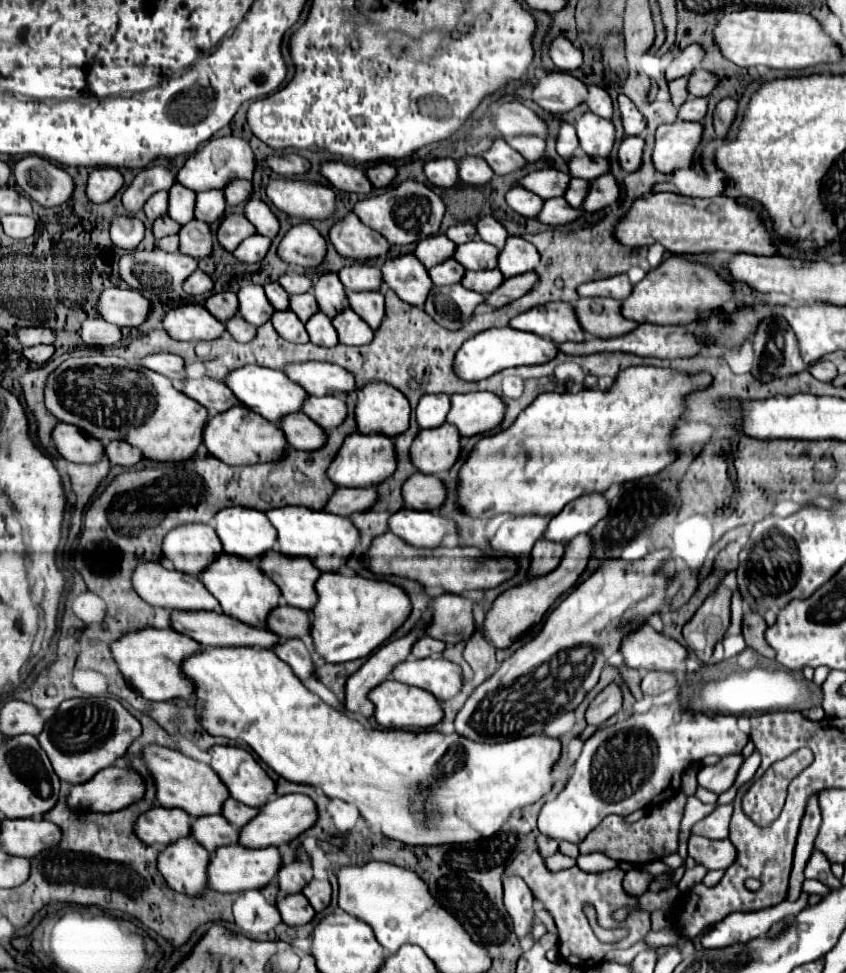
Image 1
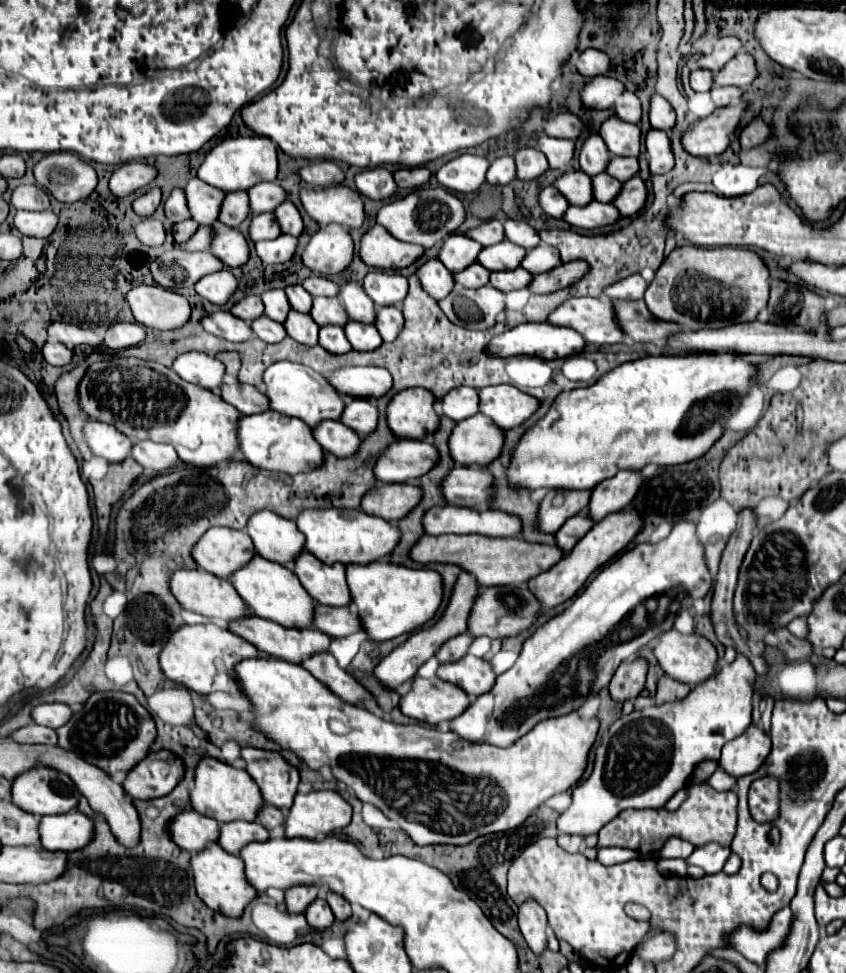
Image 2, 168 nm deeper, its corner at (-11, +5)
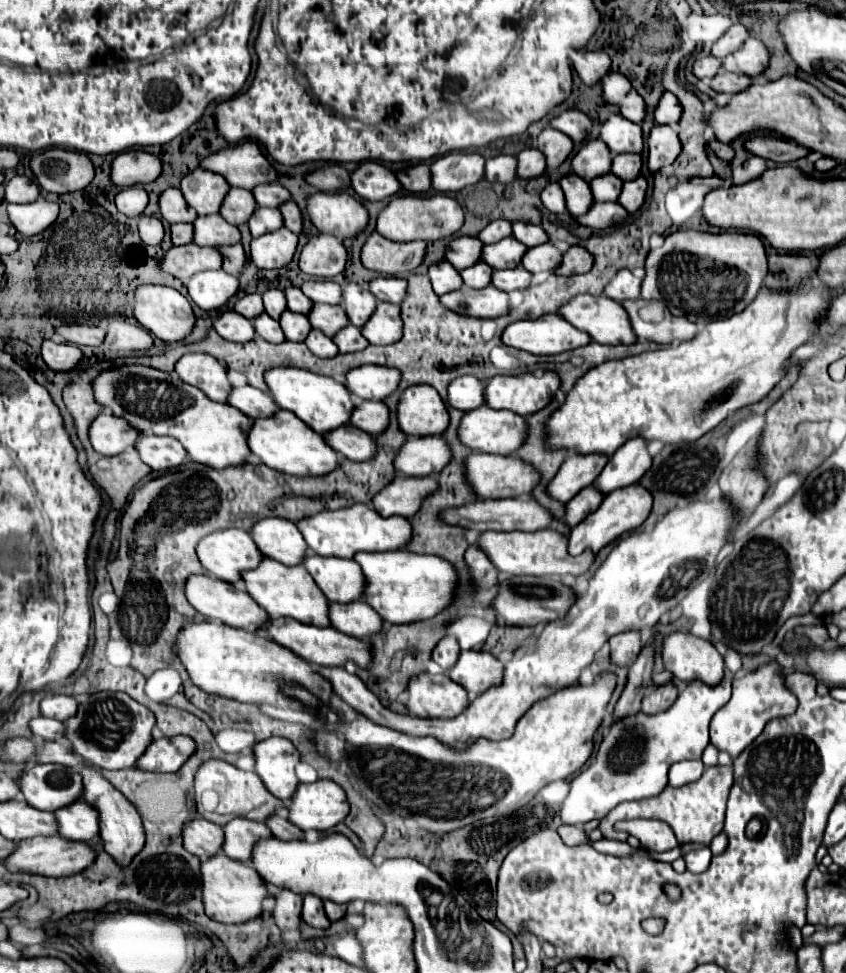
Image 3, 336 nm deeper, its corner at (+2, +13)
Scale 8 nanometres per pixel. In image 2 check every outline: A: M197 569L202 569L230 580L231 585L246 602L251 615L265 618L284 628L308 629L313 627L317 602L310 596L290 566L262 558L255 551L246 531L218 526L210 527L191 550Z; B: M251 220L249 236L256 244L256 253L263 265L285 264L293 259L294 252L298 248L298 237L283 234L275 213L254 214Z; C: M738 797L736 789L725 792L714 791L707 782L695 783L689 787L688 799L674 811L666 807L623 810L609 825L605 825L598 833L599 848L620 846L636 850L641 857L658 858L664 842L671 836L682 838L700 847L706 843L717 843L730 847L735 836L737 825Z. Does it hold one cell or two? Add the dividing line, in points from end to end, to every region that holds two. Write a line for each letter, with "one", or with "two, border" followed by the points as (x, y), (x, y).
A: two, border (256, 554), (242, 565), (230, 579)
B: two, border (283, 234), (274, 239), (254, 242)
C: one

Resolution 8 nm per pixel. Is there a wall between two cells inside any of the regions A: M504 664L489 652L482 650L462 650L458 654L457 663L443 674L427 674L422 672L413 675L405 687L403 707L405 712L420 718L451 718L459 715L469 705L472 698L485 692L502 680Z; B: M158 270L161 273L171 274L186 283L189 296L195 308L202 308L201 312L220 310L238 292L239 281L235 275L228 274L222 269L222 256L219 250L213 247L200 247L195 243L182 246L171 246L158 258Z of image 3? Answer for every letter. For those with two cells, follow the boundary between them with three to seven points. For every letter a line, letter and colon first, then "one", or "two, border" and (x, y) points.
A: two, border (445, 673), (456, 681), (471, 699)
B: two, border (221, 269), (201, 270), (193, 274), (185, 282)

